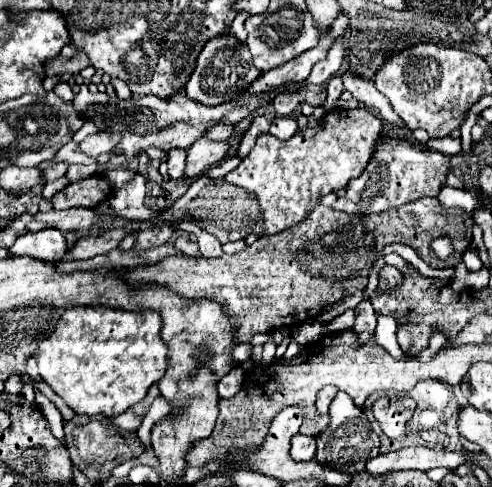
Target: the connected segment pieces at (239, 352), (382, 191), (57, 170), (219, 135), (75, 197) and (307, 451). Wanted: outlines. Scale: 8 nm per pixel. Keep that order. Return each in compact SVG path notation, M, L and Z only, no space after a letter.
M250 341L248 343L240 343L238 347L234 347L234 351L232 351L234 355L234 361L238 363L238 365L242 365L242 363L246 363L248 359L250 359L250 353L252 353L252 345L250 345Z
M382 139L376 145L372 161L364 169L364 173L346 185L346 195L338 197L338 201L334 203L334 209L344 213L370 215L370 213L390 211L394 207L416 201L420 197L436 197L440 189L446 185L450 159L442 153L422 151L412 145L418 145L418 143Z
M60 161L60 163L52 163L52 165L48 165L48 167L44 169L44 179L46 179L46 181L60 179L60 177L66 175L66 171L68 171L68 163L64 163L64 161Z
M216 125L214 129L206 131L206 137L210 137L210 139L228 139L228 137L232 137L234 133L236 133L236 129L234 129L234 127L226 127L226 125Z
M94 175L82 181L70 183L66 189L62 189L52 197L52 203L54 203L54 209L72 209L72 207L94 209L110 195L112 195L112 187L106 181L106 177Z
M294 435L292 437L292 449L290 455L296 461L310 461L316 453L316 439L314 437L306 437L306 435Z

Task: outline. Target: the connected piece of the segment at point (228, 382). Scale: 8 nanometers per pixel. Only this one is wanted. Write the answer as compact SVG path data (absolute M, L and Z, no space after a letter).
M234 367L228 375L224 375L218 383L218 393L220 397L232 397L240 391L242 387L242 379L244 379L244 371L240 367Z

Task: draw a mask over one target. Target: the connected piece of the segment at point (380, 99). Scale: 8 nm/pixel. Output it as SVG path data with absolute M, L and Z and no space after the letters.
M346 71L342 75L344 87L354 95L354 99L358 99L362 105L374 109L378 113L380 119L404 127L404 121L392 111L392 105L386 101L386 97L374 87L374 81L368 79L360 79L360 75L352 75L352 71Z

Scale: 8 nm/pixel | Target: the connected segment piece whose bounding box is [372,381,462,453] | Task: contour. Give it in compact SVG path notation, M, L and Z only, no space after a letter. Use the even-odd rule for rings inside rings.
M420 381L420 383L414 387L412 397L416 397L418 407L416 407L414 417L412 417L412 421L410 421L410 425L408 425L408 427L412 429L412 433L410 433L408 437L402 437L402 439L388 439L388 437L380 431L380 427L378 427L376 423L372 425L374 431L378 433L378 437L382 439L382 441L380 441L380 453L390 453L390 451L396 451L396 449L408 447L408 445L424 445L424 441L422 441L420 435L418 435L418 431L422 431L422 429L440 429L442 433L446 433L450 438L450 444L447 447L450 451L458 451L461 449L462 445L459 441L460 434L457 428L460 403L458 403L458 399L456 399L452 387L448 387L446 383L440 383L440 381Z

